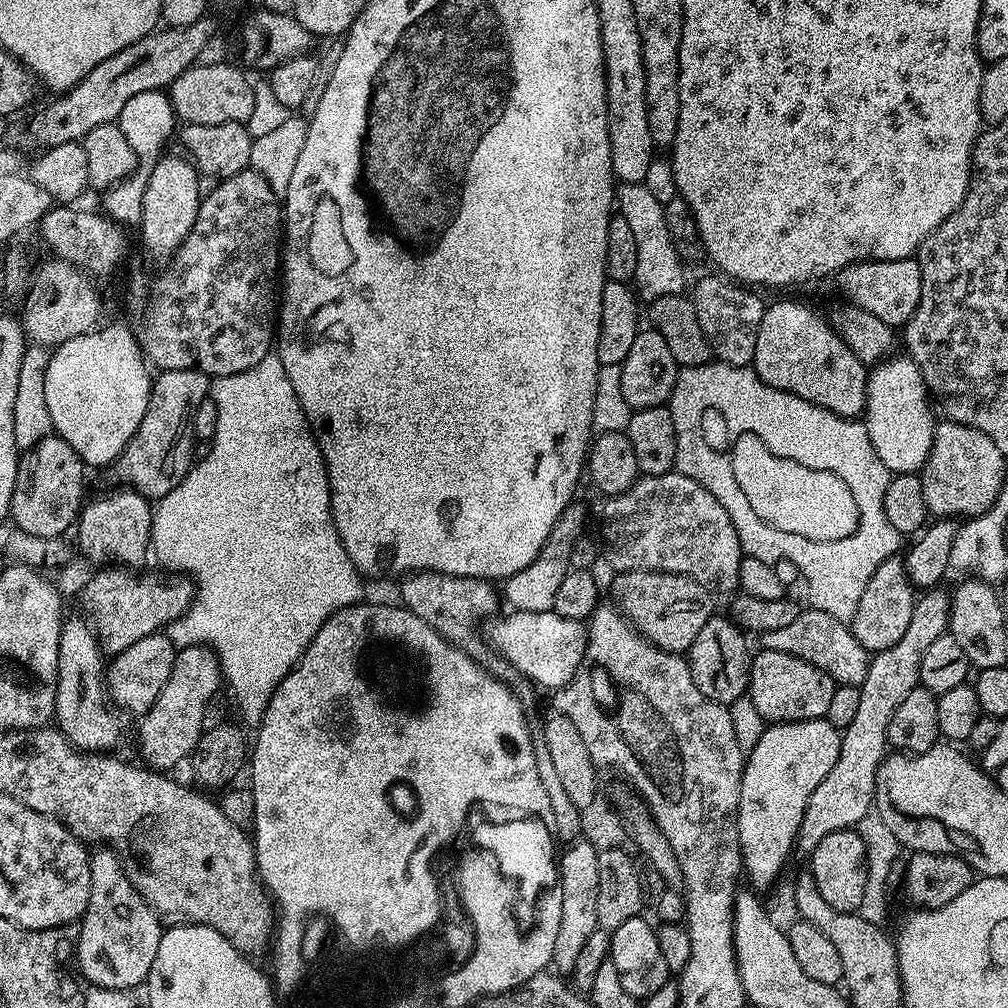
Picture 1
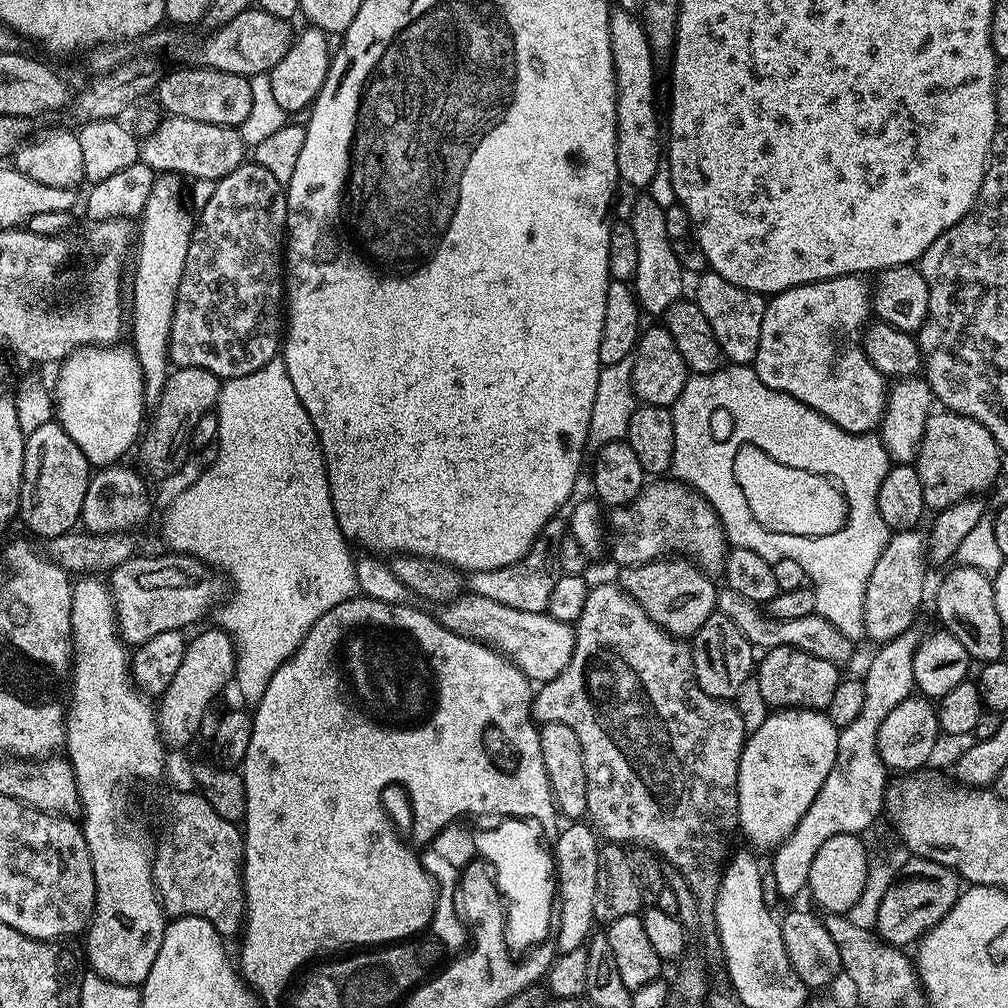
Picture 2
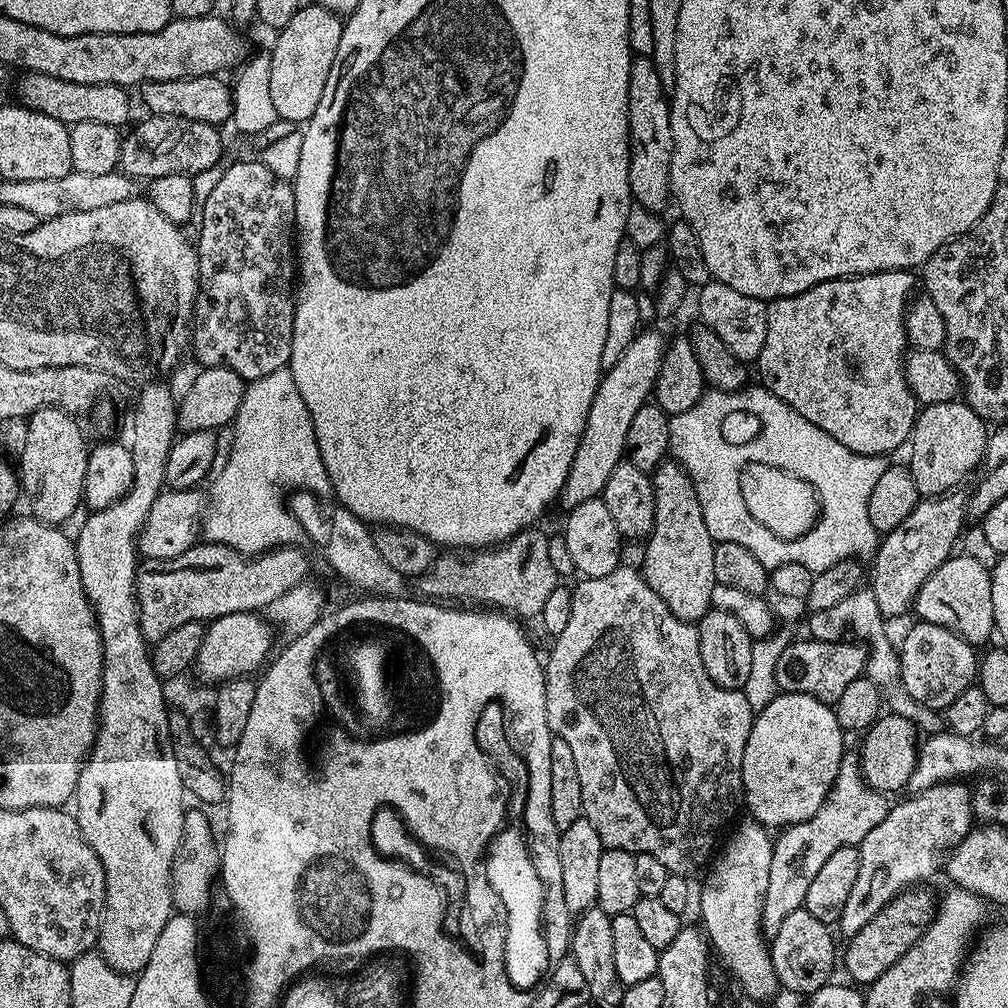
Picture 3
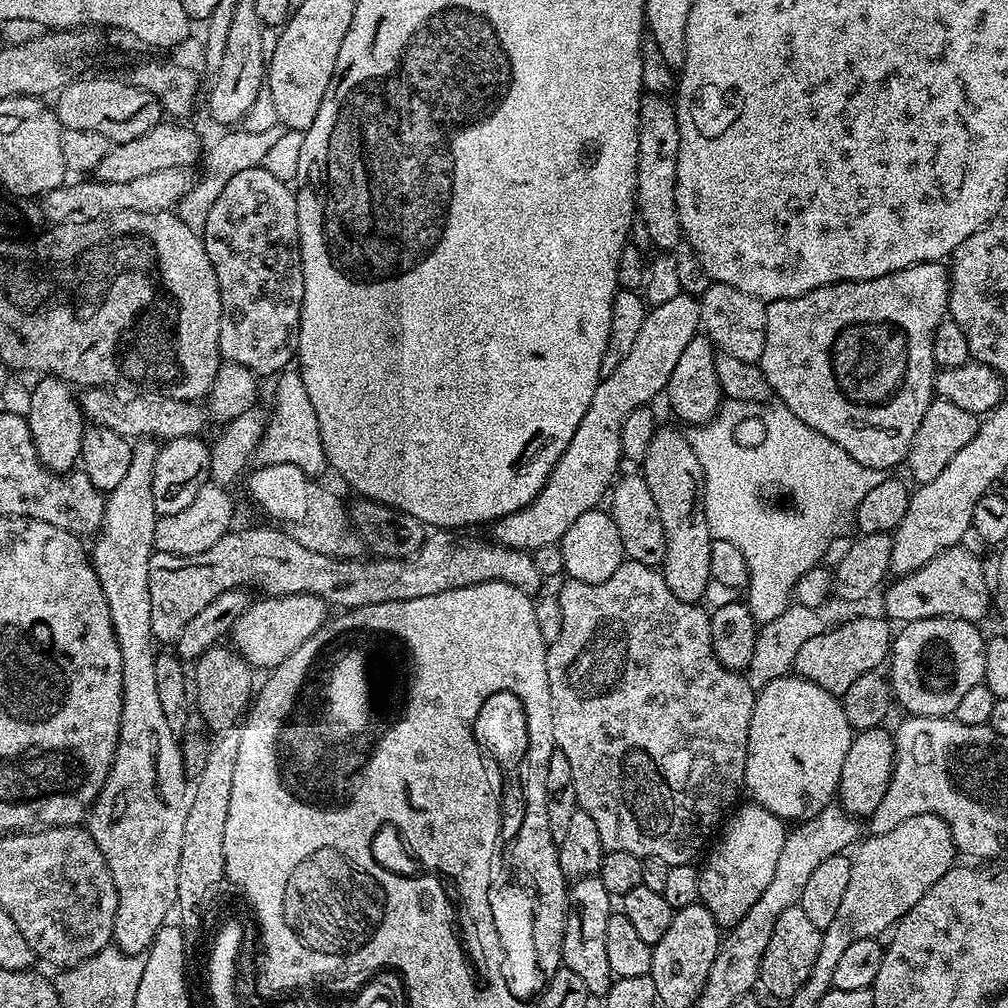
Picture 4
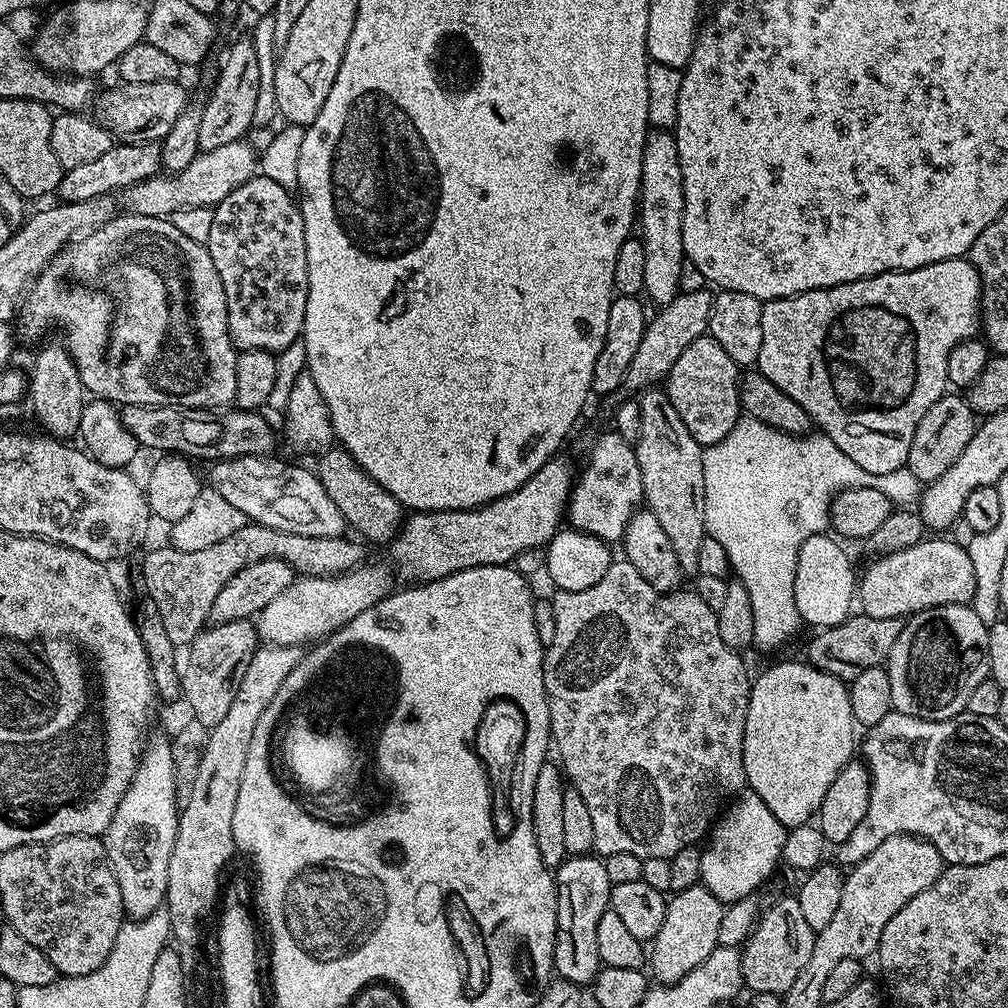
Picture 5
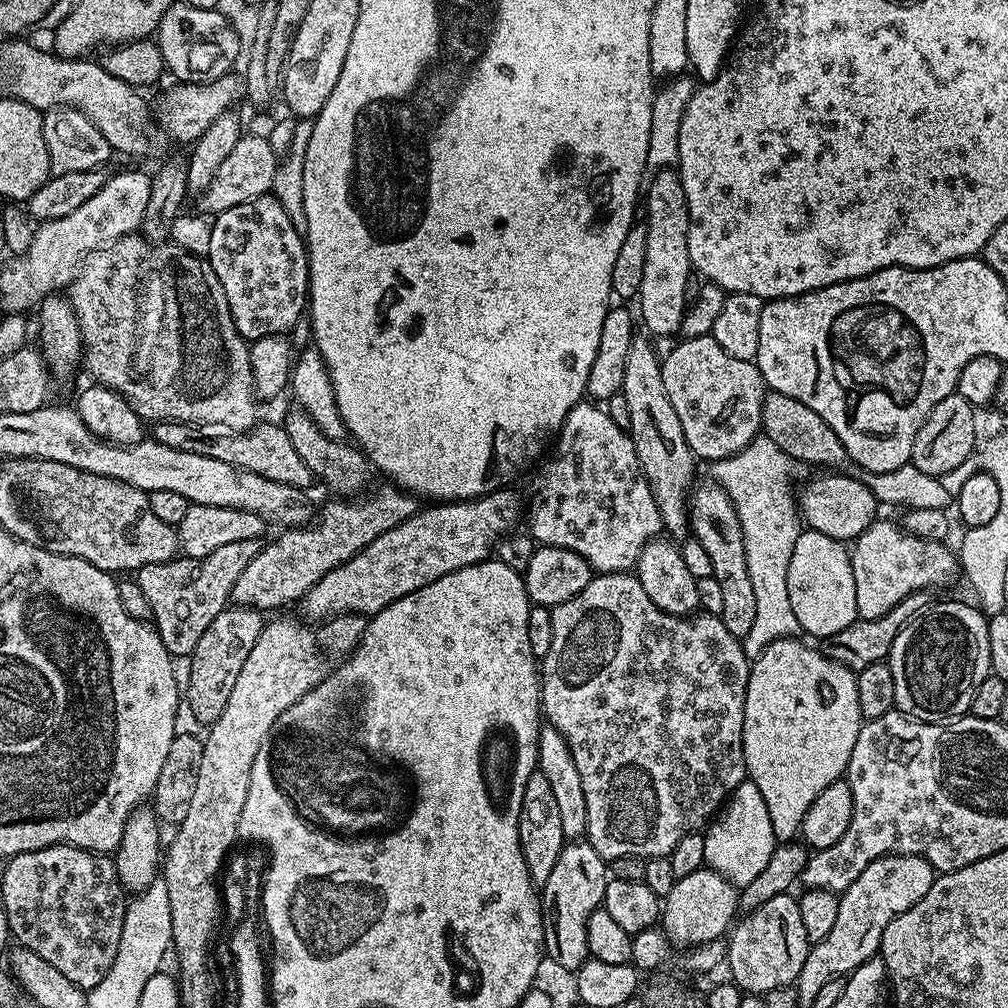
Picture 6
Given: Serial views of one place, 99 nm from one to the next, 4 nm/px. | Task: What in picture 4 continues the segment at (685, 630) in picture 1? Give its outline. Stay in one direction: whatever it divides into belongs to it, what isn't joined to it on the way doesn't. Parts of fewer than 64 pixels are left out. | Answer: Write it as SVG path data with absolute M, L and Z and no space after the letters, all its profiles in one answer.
M657 427L654 438L650 438L650 450L646 450L642 461L642 475L646 486L650 486L650 494L654 494L654 502L658 502L658 515L662 518L662 530L666 538L666 558L662 565L666 586L674 594L674 598L682 598L682 602L695 604L703 601L704 591L710 574L710 546L713 539L704 513L704 494L702 485L704 475L702 466L698 466L698 458L690 446L687 435L676 428Z

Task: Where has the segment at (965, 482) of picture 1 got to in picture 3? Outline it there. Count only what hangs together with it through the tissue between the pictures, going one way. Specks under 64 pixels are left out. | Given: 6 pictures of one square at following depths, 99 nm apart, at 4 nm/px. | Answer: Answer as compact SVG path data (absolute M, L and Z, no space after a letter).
M959 399L950 402L934 402L925 404L917 411L916 424L912 427L910 449L912 453L906 459L906 467L912 471L914 482L918 486L921 497L931 498L951 493L979 464L985 463L984 451L990 435L989 425L978 415L967 402Z

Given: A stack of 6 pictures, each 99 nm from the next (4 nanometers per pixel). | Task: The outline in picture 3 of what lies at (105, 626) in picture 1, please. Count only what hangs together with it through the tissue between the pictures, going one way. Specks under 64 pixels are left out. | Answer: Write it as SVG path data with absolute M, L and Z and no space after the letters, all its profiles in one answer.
M198 542L178 558L145 559L136 573L136 600L140 604L140 629L145 640L166 638L170 630L178 630L186 622L211 622L226 614L267 610L282 594L309 579L308 556L302 549L281 546L245 556L225 544Z

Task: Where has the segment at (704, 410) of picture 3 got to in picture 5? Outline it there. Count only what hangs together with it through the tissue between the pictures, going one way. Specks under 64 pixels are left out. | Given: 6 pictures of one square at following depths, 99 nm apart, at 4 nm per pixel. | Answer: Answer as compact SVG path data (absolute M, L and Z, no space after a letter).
M744 414L722 442L704 448L704 530L707 536L722 542L729 569L735 579L746 586L746 594L750 594L750 606L754 609L752 642L764 652L772 652L788 640L788 612L790 616L790 610L794 609L794 570L798 566L798 550L806 538L829 531L828 510L832 497L847 488L873 488L889 494L912 492L918 488L918 481L908 467L890 474L870 474L870 470L862 470L854 458L842 454L829 436L812 435L791 436L780 428L766 426L766 422L758 422L758 418Z

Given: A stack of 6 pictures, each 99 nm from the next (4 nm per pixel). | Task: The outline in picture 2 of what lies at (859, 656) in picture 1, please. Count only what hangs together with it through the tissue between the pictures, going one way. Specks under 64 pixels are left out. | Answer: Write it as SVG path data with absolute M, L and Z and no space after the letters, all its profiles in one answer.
M727 586L717 591L716 604L717 611L726 614L754 648L767 650L792 645L796 649L805 650L808 654L814 654L815 657L833 661L837 666L848 661L852 656L853 641L848 640L840 631L834 630L834 626L830 626L816 613L806 615L805 618L776 619L766 613L761 605L751 602L750 598L743 597L742 594L736 590L730 590Z

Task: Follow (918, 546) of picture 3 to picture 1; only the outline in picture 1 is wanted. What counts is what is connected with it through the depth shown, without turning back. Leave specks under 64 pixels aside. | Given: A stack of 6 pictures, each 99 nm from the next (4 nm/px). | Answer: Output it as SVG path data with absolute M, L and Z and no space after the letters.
M899 555L891 556L882 562L882 566L878 566L878 570L874 570L874 578L866 582L866 590L862 590L862 598L858 598L858 610L854 610L854 618L850 621L854 638L869 654L894 646L894 642L906 634L906 626L910 626L917 601L912 592L914 593L914 586L908 581L904 561Z

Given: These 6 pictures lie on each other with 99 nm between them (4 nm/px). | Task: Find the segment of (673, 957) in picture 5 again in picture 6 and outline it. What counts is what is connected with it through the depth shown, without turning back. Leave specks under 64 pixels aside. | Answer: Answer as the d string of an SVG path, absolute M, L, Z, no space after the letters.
M703 867L674 882L674 890L662 897L660 924L670 945L689 950L721 939L729 931L739 909L740 892L722 874Z

